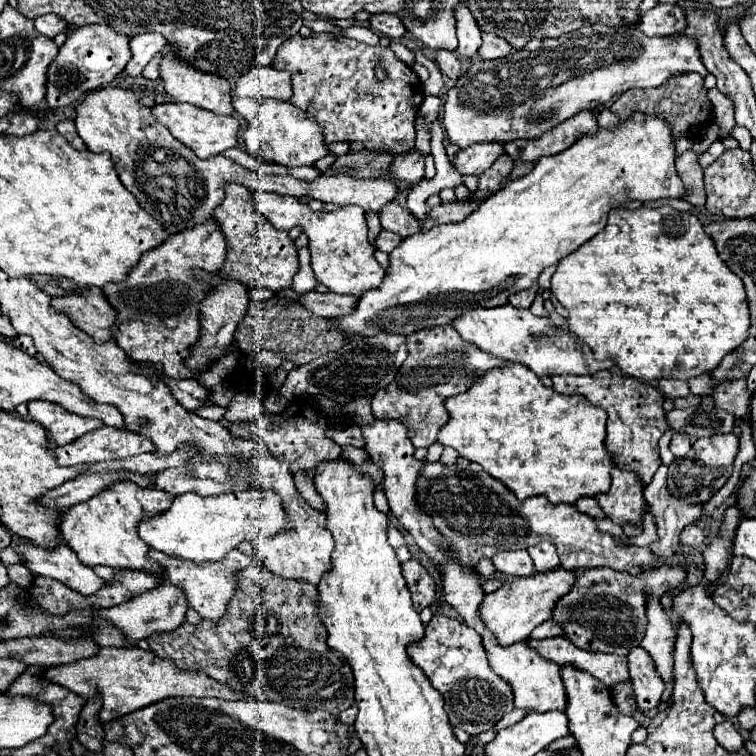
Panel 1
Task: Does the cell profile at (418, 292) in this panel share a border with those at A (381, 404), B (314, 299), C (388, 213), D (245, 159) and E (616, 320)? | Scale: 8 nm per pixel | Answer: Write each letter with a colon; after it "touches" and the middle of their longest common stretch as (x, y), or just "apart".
A: touches (429, 327)
B: touches (349, 314)
C: touches (413, 234)
D: apart
E: touches (590, 237)

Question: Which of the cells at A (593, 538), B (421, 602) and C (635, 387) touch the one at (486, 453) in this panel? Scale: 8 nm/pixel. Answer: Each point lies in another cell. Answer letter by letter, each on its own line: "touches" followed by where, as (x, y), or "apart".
A: touches (527, 498)
B: apart
C: touches (599, 407)

